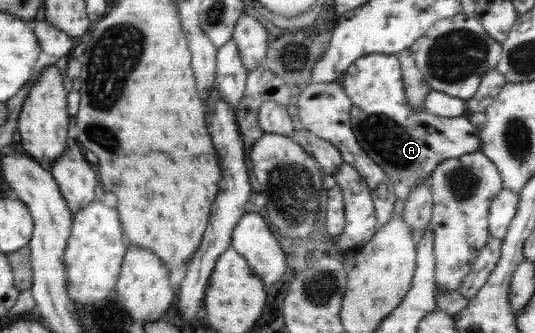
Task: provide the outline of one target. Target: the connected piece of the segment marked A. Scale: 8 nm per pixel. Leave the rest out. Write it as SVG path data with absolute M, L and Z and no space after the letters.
M367 54L358 58L347 67L339 78L347 97L351 100L351 128L357 137L361 148L378 164L383 172L389 176L395 188L396 198L401 202L407 200L411 190L417 188L417 182L428 181L427 176L443 160L457 158L463 154L481 150L477 128L471 124L466 115L458 117L443 117L431 114L423 107L411 107L408 104L402 81L401 64L397 54Z

